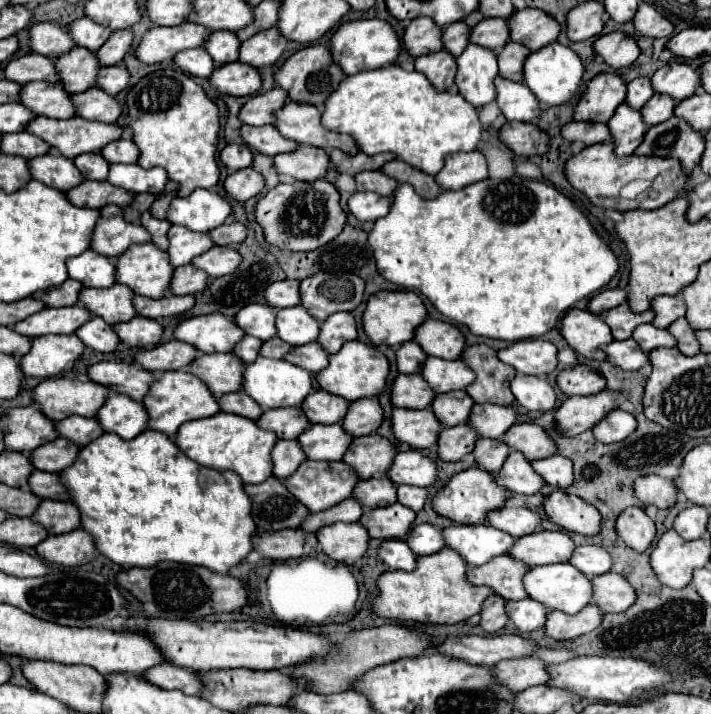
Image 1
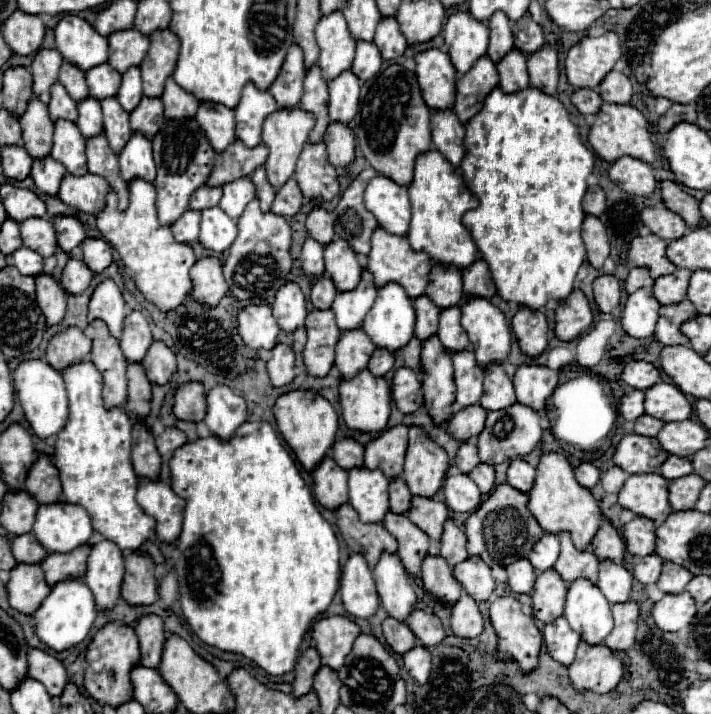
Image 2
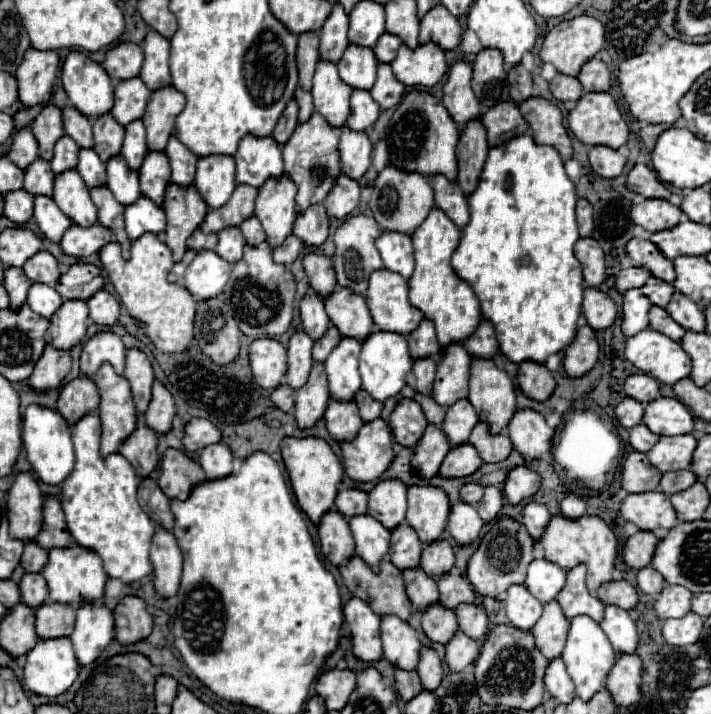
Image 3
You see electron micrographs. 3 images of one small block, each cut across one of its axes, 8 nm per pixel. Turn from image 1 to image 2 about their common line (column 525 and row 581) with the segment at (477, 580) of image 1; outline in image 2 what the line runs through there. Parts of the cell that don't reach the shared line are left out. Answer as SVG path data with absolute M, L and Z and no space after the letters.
M568 532L558 534L560 540L560 556L556 560L556 572L560 572L560 578L566 584L572 584L578 578L592 580L592 584L598 584L598 560L592 556L592 552L578 552L570 540Z

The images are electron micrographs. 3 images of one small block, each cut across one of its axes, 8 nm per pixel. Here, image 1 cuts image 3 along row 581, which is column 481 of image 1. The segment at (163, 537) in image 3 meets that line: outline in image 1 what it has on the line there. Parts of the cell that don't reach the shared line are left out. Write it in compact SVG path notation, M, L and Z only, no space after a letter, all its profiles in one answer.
M474 150L474 152L454 152L446 156L444 170L436 174L436 180L446 190L460 190L472 182L480 182L488 178L486 170L486 158Z

